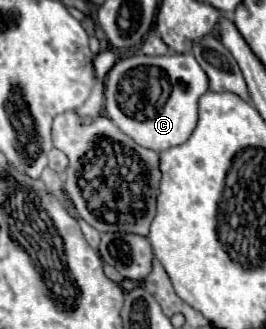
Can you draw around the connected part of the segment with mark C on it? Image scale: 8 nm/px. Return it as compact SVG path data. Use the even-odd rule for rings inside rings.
M171 53L161 57L131 55L125 59L119 59L107 73L105 113L137 145L153 149L153 151L165 151L189 139L189 135L193 133L193 127L197 125L197 101L203 93L207 93L207 89L209 89L207 75L199 67L199 63L193 59L191 53Z

